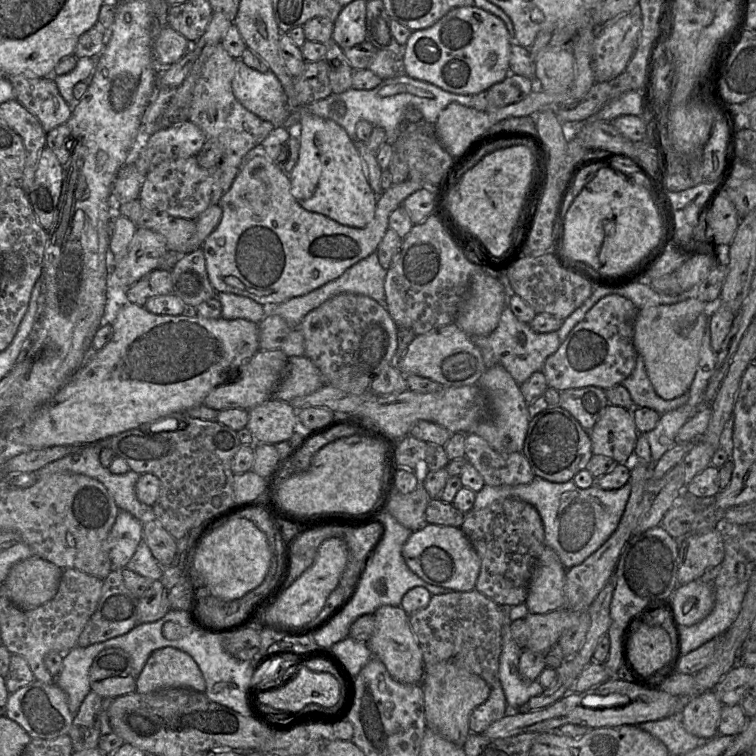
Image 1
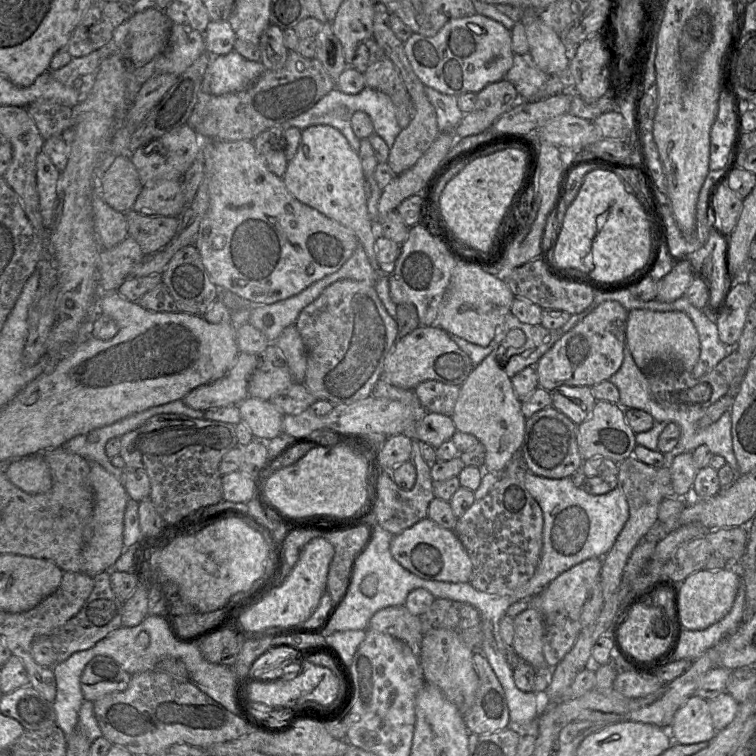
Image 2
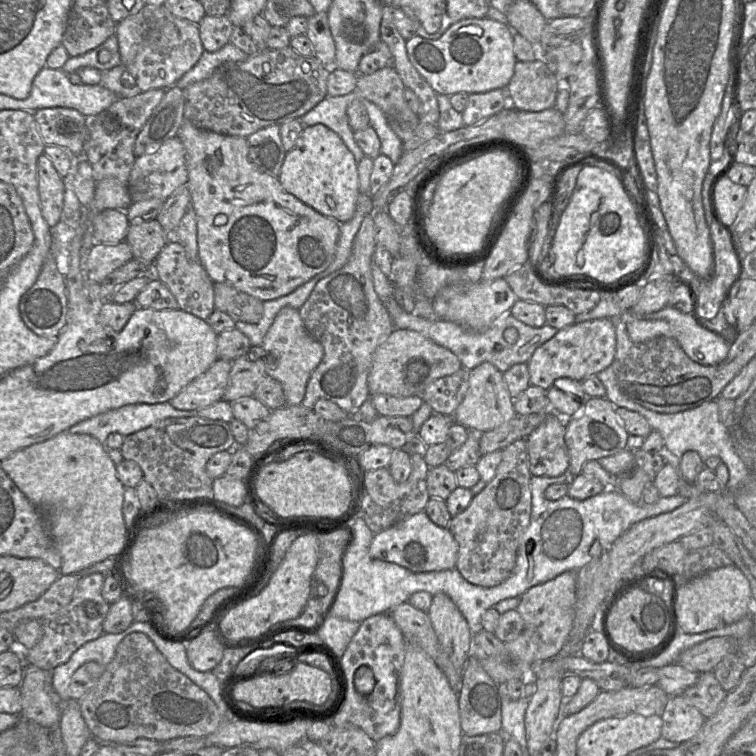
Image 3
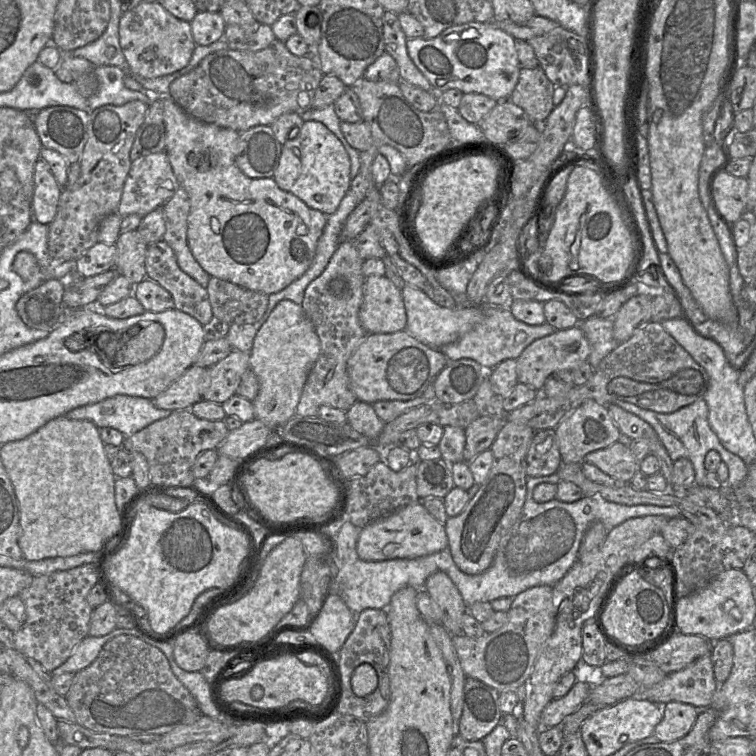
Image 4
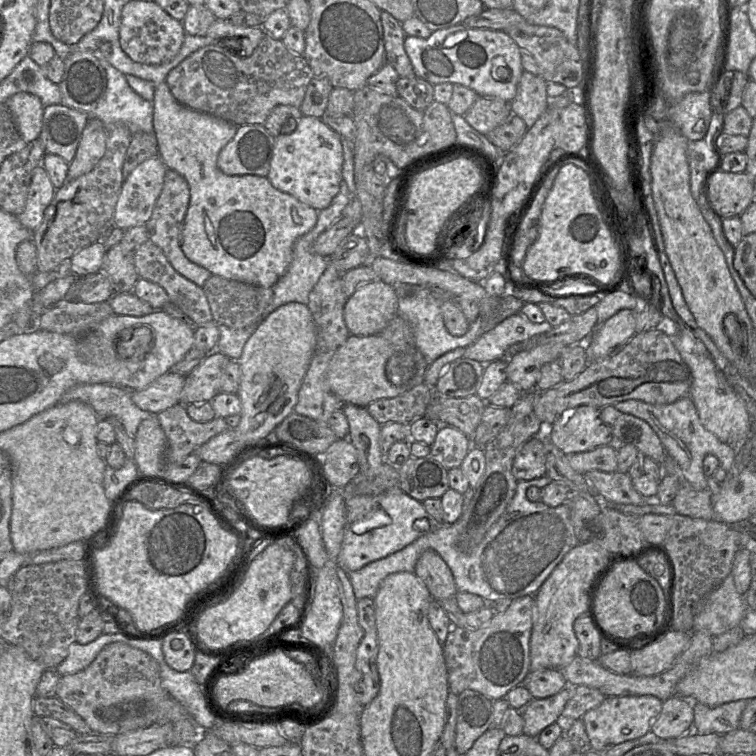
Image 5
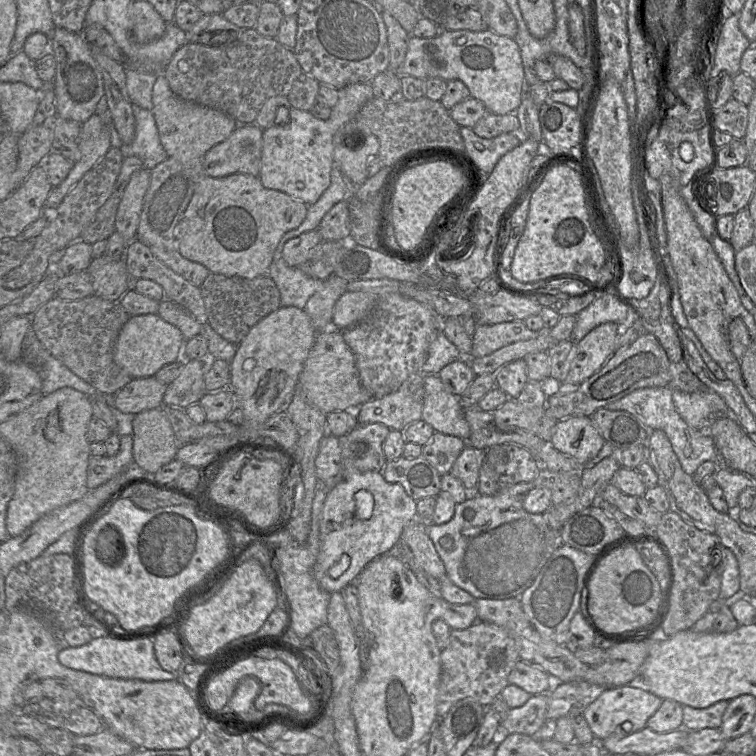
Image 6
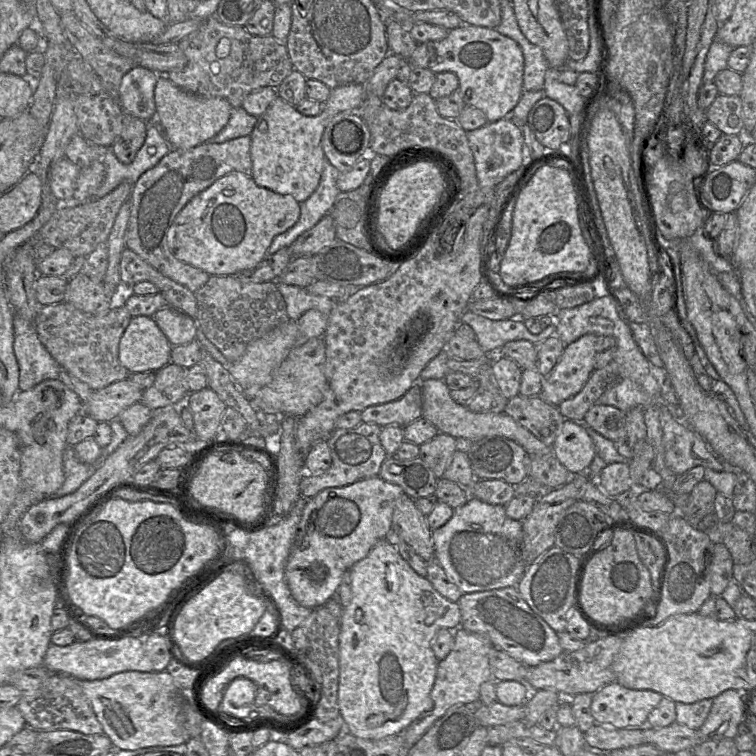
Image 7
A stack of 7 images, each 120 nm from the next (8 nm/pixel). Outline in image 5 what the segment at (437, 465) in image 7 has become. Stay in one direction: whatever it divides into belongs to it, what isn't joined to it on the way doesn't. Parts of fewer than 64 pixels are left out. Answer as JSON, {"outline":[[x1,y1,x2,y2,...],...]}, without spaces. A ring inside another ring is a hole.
{"outline":[[441,425,434,443,430,446,430,456,448,470,459,468,471,447,470,438,463,432]]}

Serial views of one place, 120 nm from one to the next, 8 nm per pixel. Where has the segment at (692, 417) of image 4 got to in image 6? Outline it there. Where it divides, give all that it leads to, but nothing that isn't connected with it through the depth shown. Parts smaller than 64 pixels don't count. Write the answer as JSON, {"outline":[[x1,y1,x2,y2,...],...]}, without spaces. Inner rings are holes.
{"outline":[[669,386,638,389,617,401,609,403,605,408,627,411,639,419,650,431,664,431,683,470,690,476,706,461,713,462,716,469,731,469,718,454,715,442,708,432,692,428,681,418,674,406,672,391]]}

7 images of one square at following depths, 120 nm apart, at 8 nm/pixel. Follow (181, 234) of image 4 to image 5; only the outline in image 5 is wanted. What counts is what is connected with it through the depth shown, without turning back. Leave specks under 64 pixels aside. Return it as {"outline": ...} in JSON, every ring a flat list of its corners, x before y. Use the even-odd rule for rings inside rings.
{"outline":[[167,169,162,191,156,201,152,215,146,222,149,240,161,248,172,267,182,276,203,288,212,274,202,266,191,262,181,248,181,233,190,202,190,189,186,179,178,172]]}

